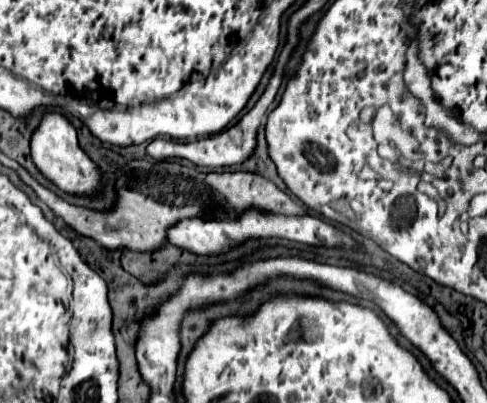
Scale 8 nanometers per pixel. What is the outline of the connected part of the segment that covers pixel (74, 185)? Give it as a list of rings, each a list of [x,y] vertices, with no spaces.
[[[55,111],[43,113],[39,125],[31,135],[31,159],[47,179],[51,179],[59,189],[67,193],[93,195],[101,187],[99,171],[95,163],[81,151],[77,143],[75,127],[61,113],[55,113]]]

